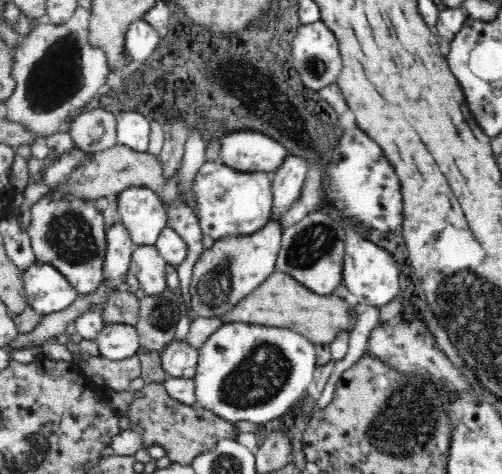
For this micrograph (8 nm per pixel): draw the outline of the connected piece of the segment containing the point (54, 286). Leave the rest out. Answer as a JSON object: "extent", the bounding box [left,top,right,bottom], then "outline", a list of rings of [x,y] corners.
{"extent":[23,258,80,316],"outline":[[[38,258],[23,271],[23,280],[29,306],[44,316],[63,311],[80,296],[54,265]]]}

